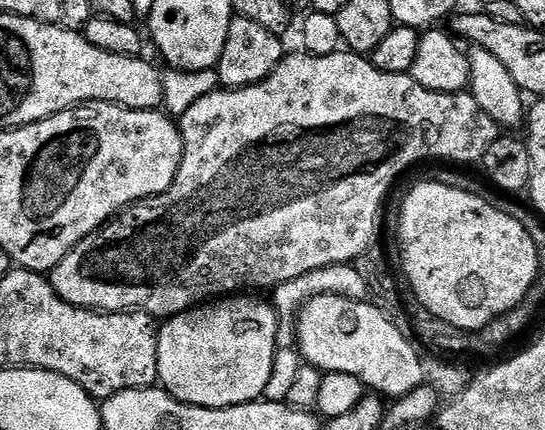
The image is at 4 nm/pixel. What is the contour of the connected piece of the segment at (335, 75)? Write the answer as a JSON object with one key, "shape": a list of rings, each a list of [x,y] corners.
{"shape":[[[303,50],[297,52],[297,56],[285,55],[281,59],[280,65],[262,82],[258,82],[254,86],[246,86],[245,88],[226,88],[221,86],[216,91],[211,92],[206,98],[198,98],[198,102],[187,105],[181,111],[184,113],[178,116],[178,123],[180,125],[180,133],[182,134],[182,142],[184,143],[184,153],[182,154],[182,166],[178,166],[178,174],[174,178],[170,190],[157,196],[151,196],[145,200],[139,200],[137,204],[132,204],[130,207],[125,208],[123,212],[113,216],[99,232],[91,232],[86,238],[82,238],[82,242],[78,242],[78,246],[74,246],[74,250],[70,250],[70,254],[66,254],[66,258],[62,258],[62,262],[58,262],[58,266],[53,268],[50,273],[50,279],[54,290],[65,302],[79,308],[90,308],[94,312],[145,312],[146,315],[153,318],[167,318],[169,316],[177,316],[183,312],[191,312],[193,308],[209,303],[217,298],[227,298],[233,294],[244,294],[249,290],[256,290],[252,288],[273,290],[280,284],[290,282],[294,278],[302,278],[302,274],[310,274],[310,270],[322,270],[324,266],[334,266],[335,264],[352,264],[362,254],[366,254],[368,248],[373,247],[377,243],[376,227],[380,224],[380,207],[383,206],[384,199],[387,198],[388,191],[392,188],[392,183],[407,168],[412,168],[415,164],[422,163],[423,160],[453,160],[456,164],[479,165],[483,161],[486,150],[490,150],[490,142],[494,142],[496,137],[501,135],[502,129],[500,125],[494,122],[494,118],[490,118],[490,114],[486,114],[486,110],[482,110],[478,106],[478,102],[472,97],[471,91],[435,92],[434,90],[426,90],[426,86],[418,83],[412,75],[386,74],[374,67],[371,59],[357,56],[355,52],[347,50],[341,50],[334,54],[326,54],[325,56],[311,56],[309,52]]]}

